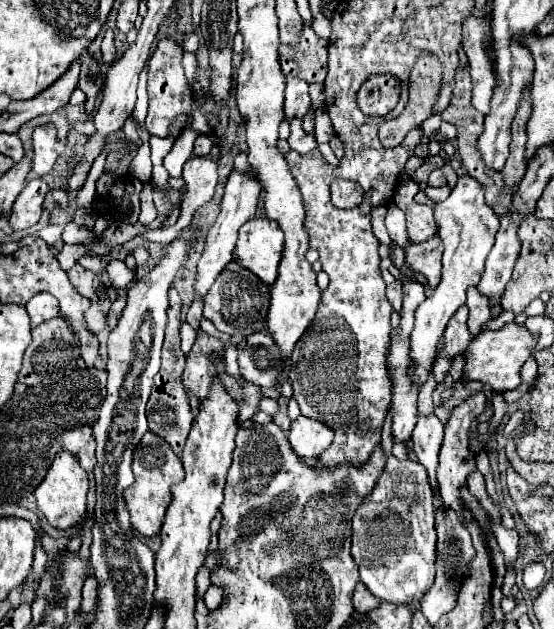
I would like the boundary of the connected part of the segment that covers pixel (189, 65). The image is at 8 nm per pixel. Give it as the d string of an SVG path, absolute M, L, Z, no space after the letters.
M184 52L184 70L190 84L194 84L194 72L196 72L196 56L192 52Z

